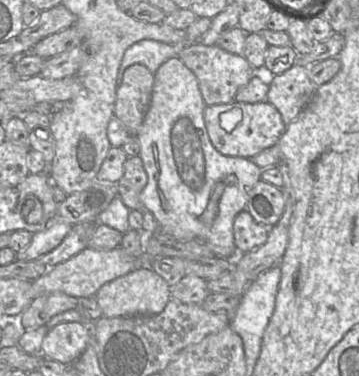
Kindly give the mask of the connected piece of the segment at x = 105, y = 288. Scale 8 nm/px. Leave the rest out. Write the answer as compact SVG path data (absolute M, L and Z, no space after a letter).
M141 267L101 286L96 293L103 316L151 316L161 313L171 299L170 286L149 267Z

